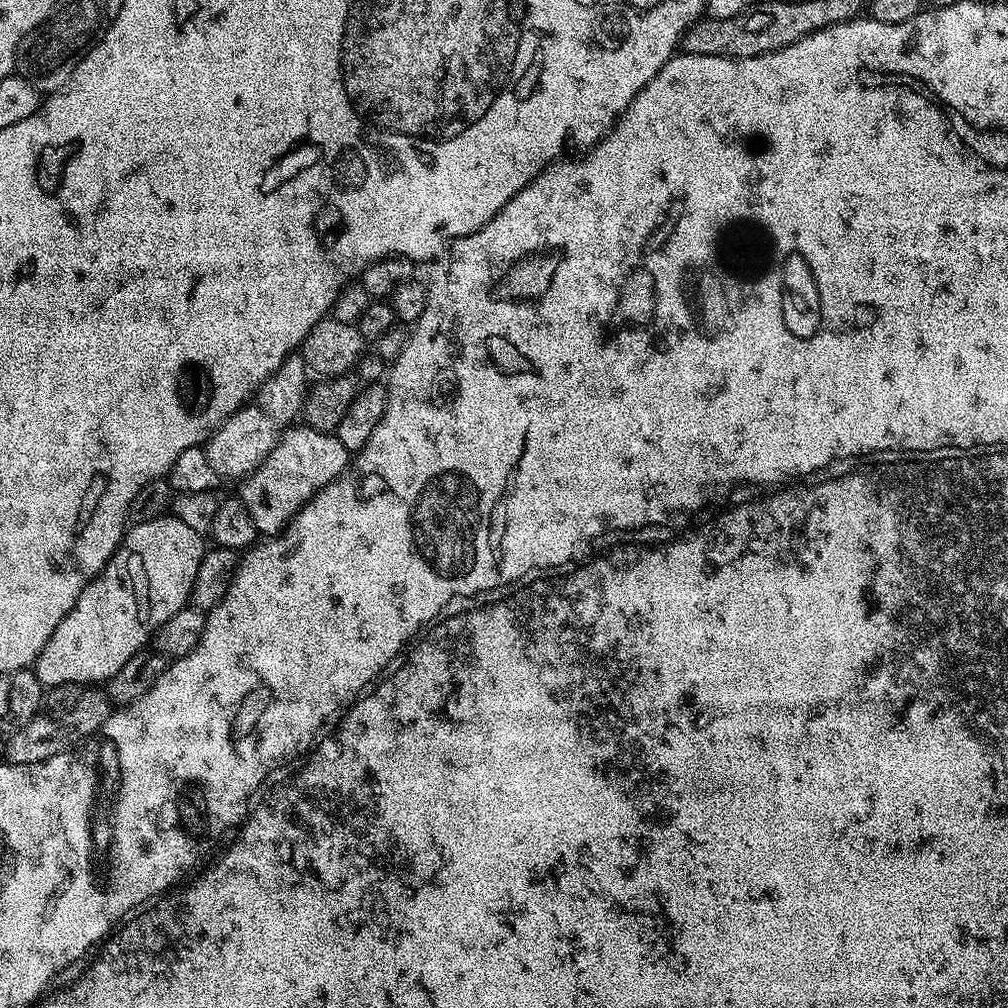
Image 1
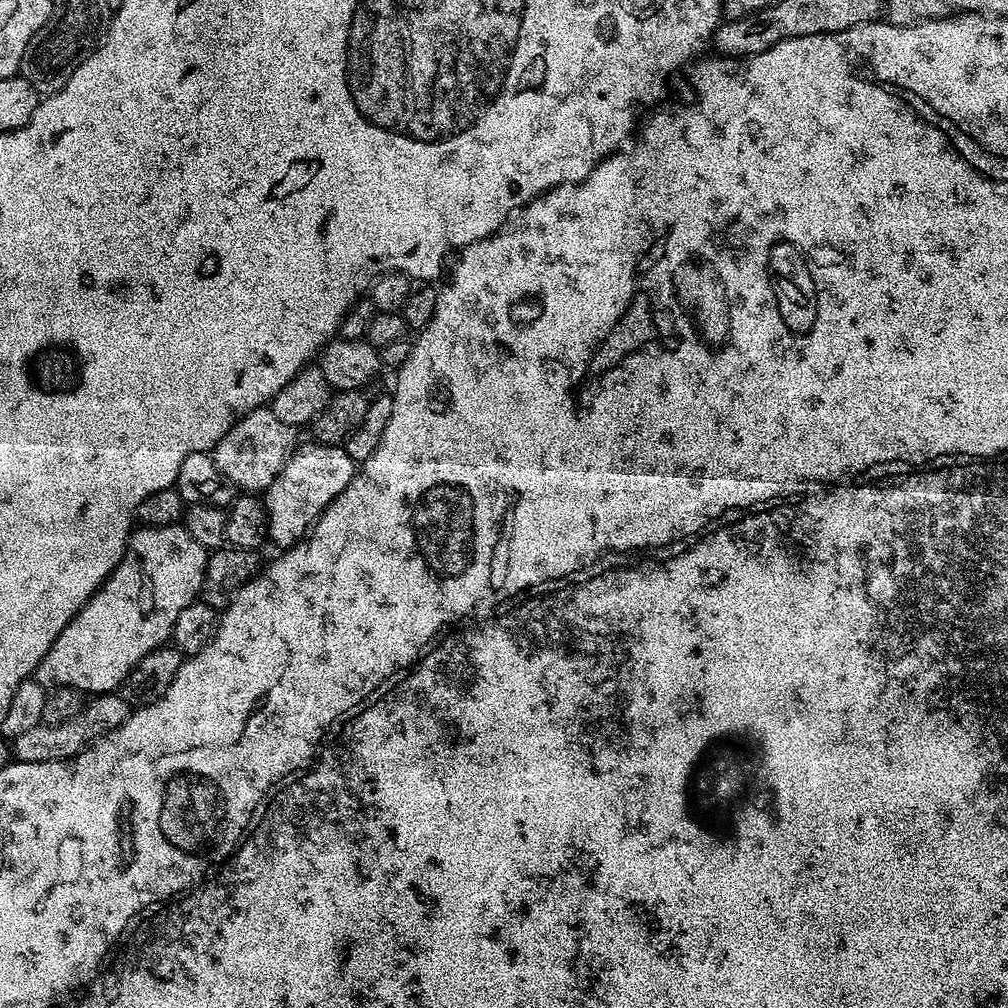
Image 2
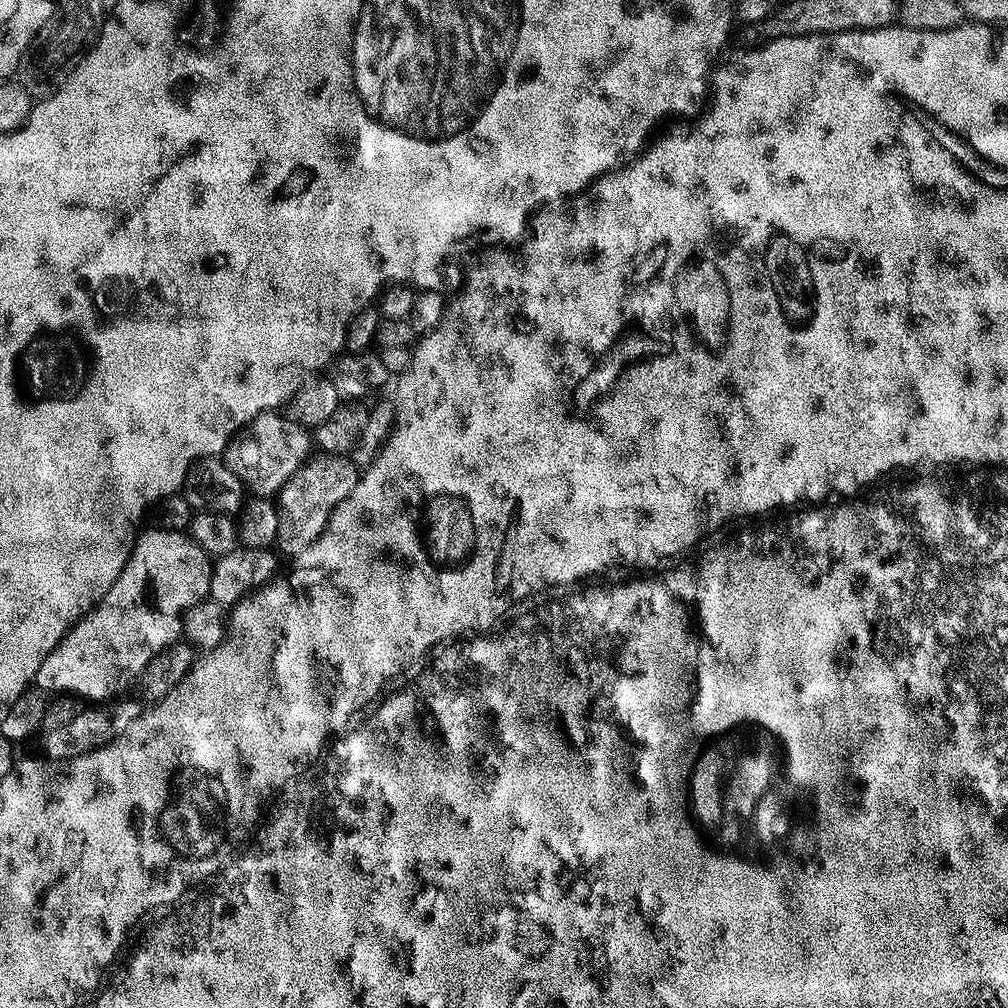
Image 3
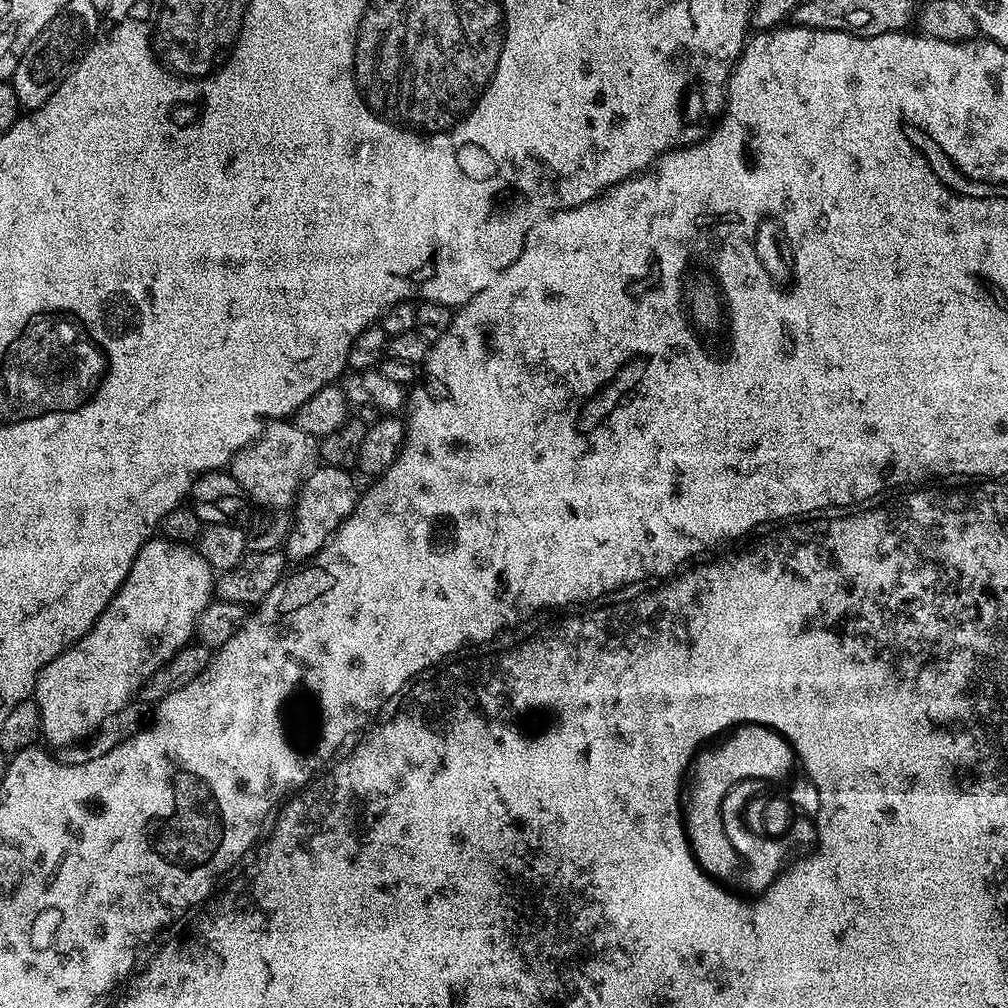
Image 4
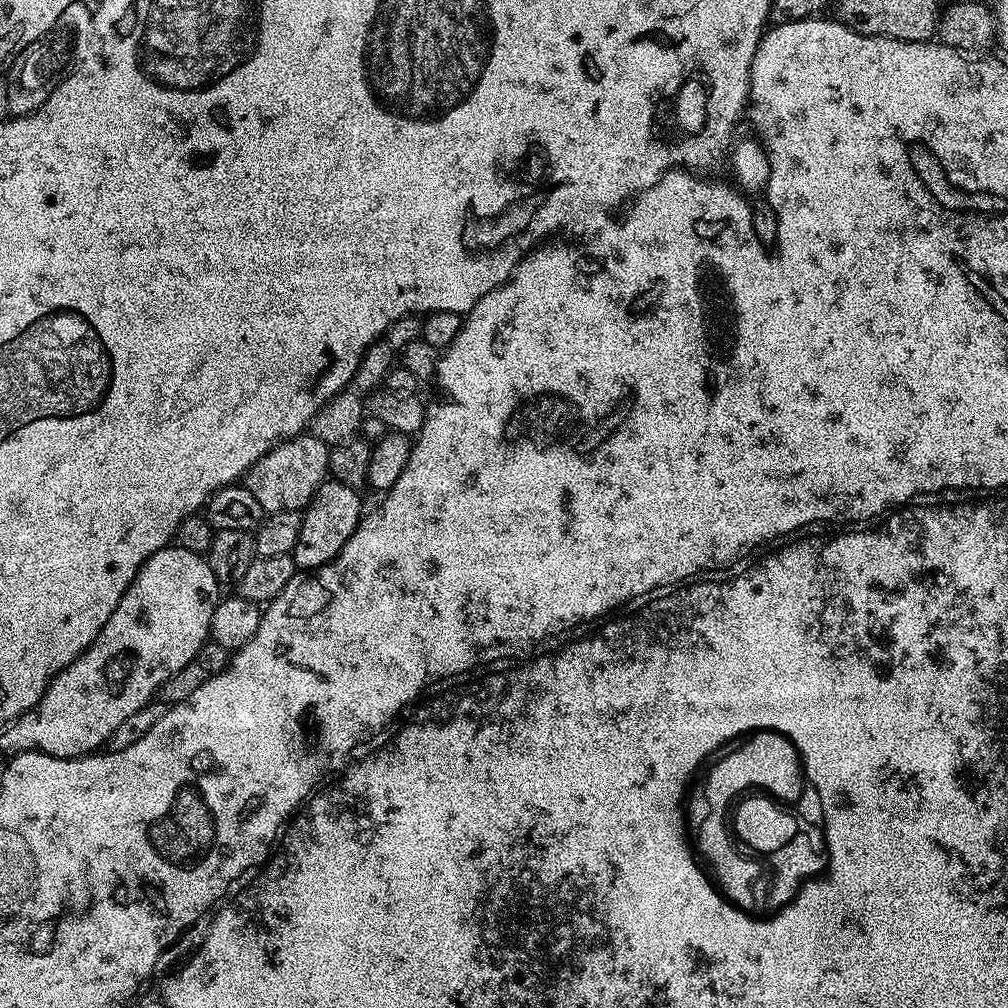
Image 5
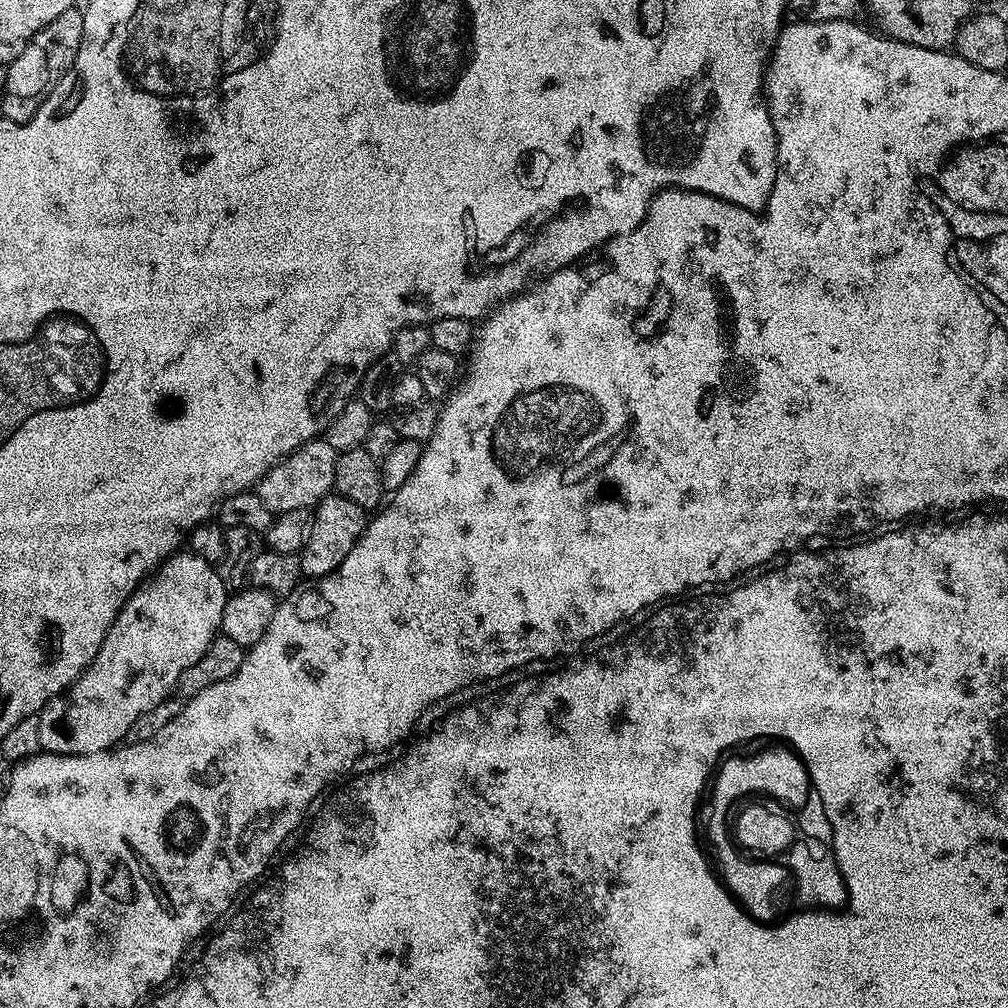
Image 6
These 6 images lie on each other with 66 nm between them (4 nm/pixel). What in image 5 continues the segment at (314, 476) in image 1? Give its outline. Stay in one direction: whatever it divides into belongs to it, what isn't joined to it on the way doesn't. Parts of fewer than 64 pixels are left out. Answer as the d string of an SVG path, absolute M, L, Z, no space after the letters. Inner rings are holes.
M325 479L308 507L302 512L304 525L291 554L297 569L315 570L324 564L332 563L333 558L342 550L342 546L346 546L350 534L354 534L354 530L360 525L360 495L357 489L346 486L338 479Z

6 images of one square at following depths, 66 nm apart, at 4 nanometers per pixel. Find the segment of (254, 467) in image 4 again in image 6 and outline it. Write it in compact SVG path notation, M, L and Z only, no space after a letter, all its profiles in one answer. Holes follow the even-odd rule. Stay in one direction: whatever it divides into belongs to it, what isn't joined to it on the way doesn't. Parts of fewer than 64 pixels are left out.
M326 438L308 441L297 448L291 456L284 457L267 472L260 483L255 485L256 495L266 502L273 514L298 510L299 508L315 509L316 505L335 489L334 470L338 453Z

